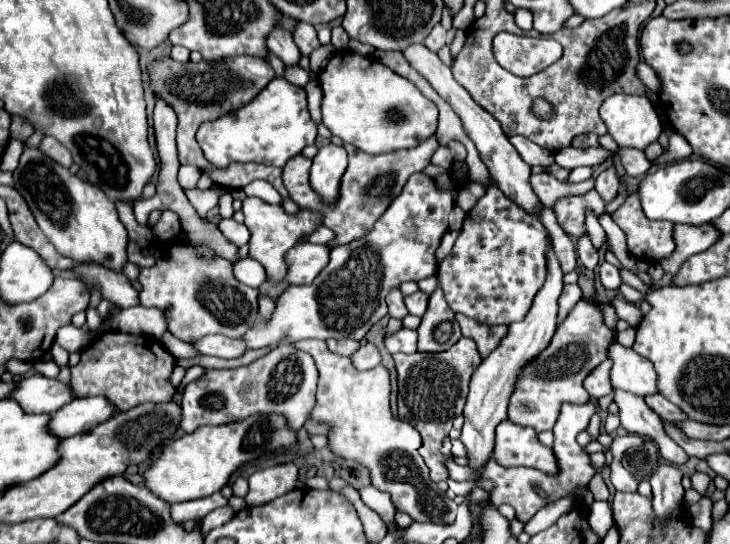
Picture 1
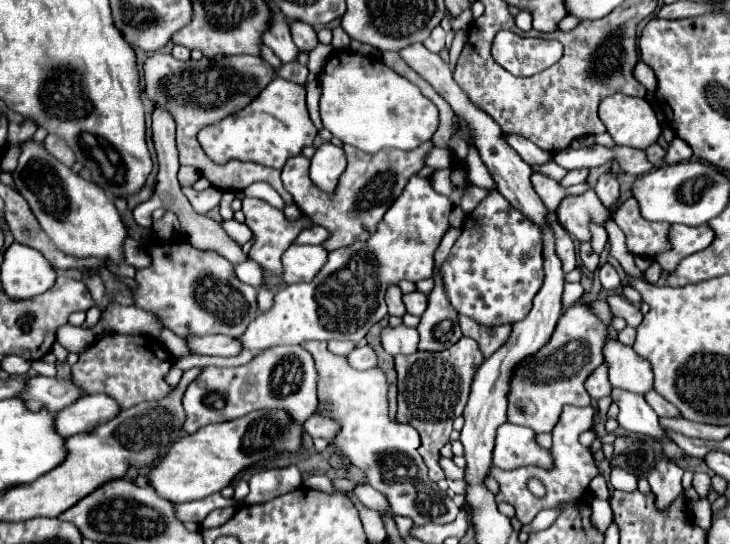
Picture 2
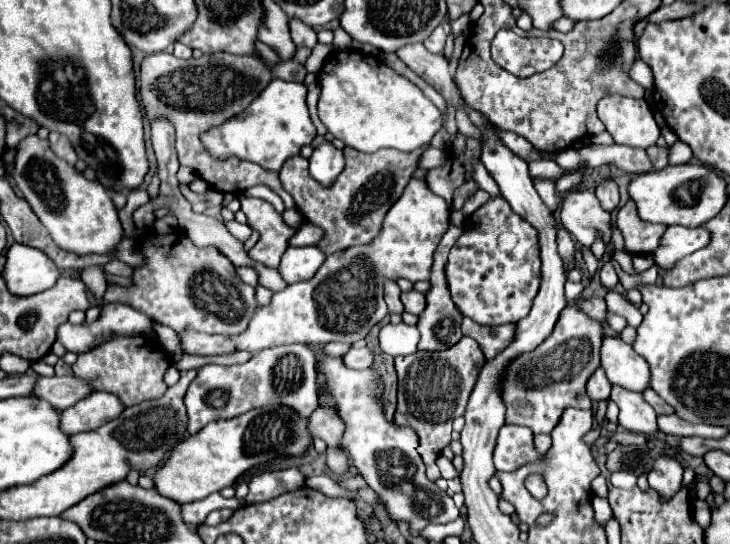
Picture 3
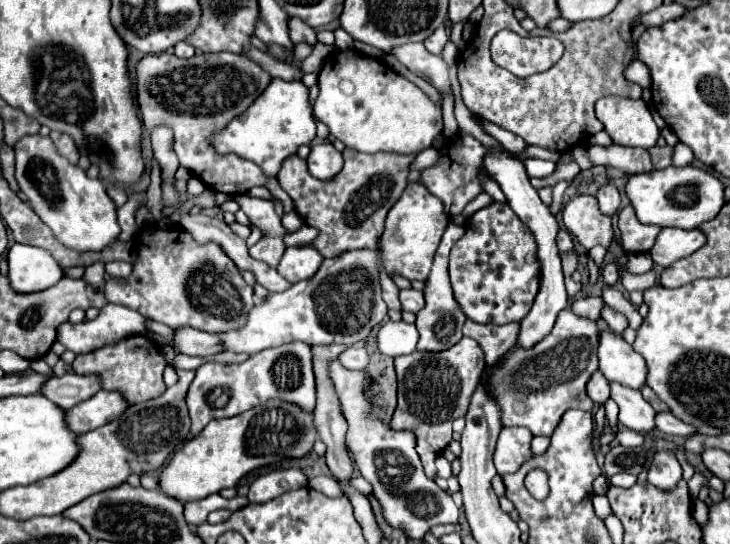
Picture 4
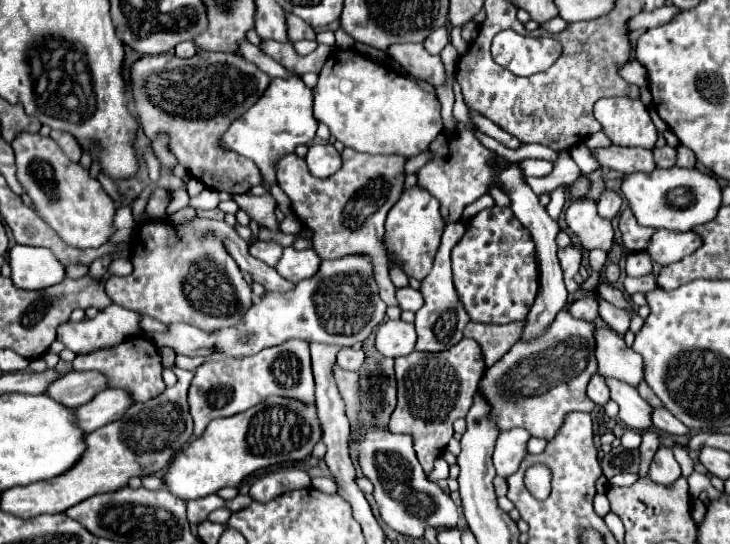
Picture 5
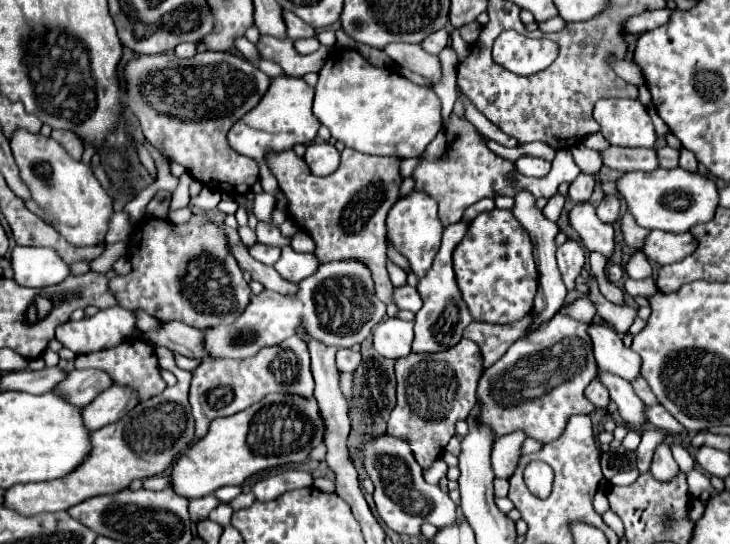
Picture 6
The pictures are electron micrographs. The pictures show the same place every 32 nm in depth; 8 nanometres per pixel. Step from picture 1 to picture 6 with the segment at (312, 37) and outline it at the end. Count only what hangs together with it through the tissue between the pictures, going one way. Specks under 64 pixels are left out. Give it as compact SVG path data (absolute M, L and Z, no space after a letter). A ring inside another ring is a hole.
M284 10L282 18L284 18L284 24L286 24L286 34L288 34L288 38L292 38L292 40L310 38L310 36L316 34L312 26L304 24L300 18L296 18L296 14L290 14L288 10Z

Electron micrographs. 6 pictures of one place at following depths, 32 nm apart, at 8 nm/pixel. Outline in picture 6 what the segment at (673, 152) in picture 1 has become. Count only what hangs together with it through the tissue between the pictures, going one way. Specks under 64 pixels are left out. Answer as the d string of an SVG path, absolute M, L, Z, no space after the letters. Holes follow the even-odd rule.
M684 148L680 150L680 168L688 172L698 172L698 162L690 150L684 150Z

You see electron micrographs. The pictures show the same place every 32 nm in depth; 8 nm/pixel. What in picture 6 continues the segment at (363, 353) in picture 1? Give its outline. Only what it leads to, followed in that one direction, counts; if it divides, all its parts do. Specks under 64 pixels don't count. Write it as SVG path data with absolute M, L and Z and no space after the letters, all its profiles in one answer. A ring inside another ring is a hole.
M342 348L336 352L336 366L340 372L354 372L356 366L360 364L360 360L362 360L362 356L356 350Z

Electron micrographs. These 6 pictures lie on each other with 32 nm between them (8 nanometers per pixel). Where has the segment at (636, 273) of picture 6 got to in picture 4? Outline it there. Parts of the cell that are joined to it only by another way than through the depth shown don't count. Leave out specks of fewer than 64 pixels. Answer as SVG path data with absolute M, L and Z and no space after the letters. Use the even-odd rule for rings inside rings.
M642 252L642 254L630 254L628 256L628 264L626 264L626 270L630 274L644 274L652 268L652 258L648 252Z

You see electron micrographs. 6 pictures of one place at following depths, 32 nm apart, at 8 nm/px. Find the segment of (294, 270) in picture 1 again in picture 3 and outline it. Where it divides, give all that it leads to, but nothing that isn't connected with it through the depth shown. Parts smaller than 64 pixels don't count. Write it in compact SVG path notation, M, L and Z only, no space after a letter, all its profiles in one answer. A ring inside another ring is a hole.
M290 246L282 256L278 272L288 284L302 282L316 274L324 258L326 256L322 250L318 250L318 246L302 246L302 248Z

